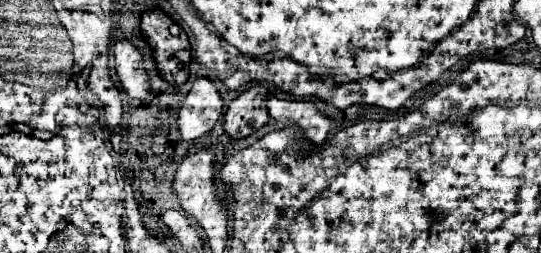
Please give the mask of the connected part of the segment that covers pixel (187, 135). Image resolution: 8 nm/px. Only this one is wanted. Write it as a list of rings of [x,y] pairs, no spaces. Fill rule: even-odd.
[[[208,78],[194,80],[178,112],[178,130],[182,140],[190,142],[208,134],[222,116],[222,98],[216,84]]]

